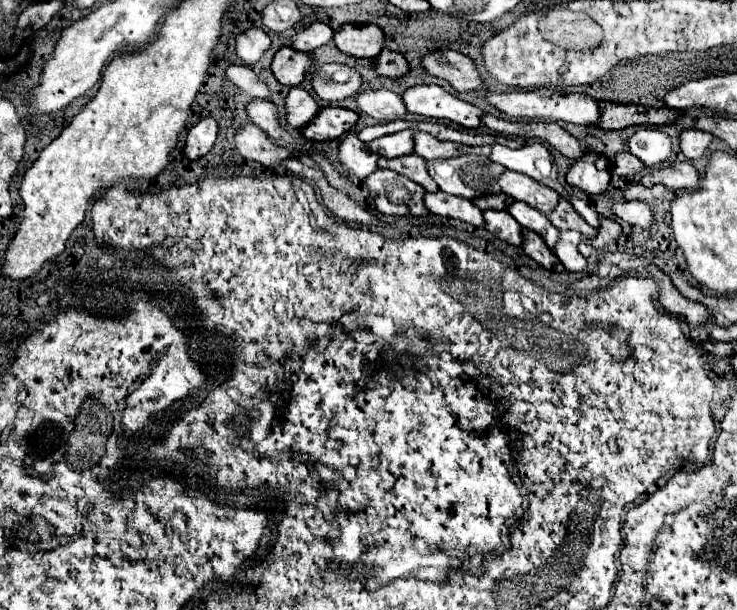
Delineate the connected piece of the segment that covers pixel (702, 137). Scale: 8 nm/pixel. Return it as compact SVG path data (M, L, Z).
M690 128L690 130L680 132L680 150L686 158L694 160L694 158L700 158L706 152L710 140L712 140L712 134Z

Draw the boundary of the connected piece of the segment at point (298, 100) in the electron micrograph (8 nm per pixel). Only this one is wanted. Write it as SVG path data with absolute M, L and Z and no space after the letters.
M298 86L290 88L290 92L284 100L284 106L286 106L286 124L292 128L302 128L320 110L318 102L306 90L302 90Z

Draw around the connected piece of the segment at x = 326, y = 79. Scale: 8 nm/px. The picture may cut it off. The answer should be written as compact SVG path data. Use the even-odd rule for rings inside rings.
M322 64L312 70L312 88L318 98L334 102L358 92L362 78L356 70L344 64Z

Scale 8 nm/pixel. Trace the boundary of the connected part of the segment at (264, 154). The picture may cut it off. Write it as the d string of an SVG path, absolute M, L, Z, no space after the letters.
M246 122L240 126L240 130L234 136L234 144L242 158L256 160L264 166L280 164L282 160L286 160L294 154L288 148L272 144L268 140L268 136L264 136L264 132L260 132L260 128L256 128L252 122Z

